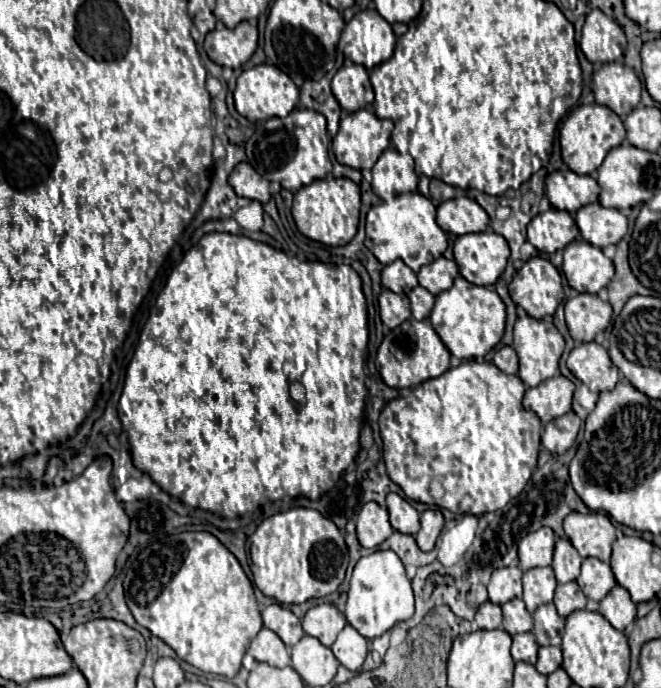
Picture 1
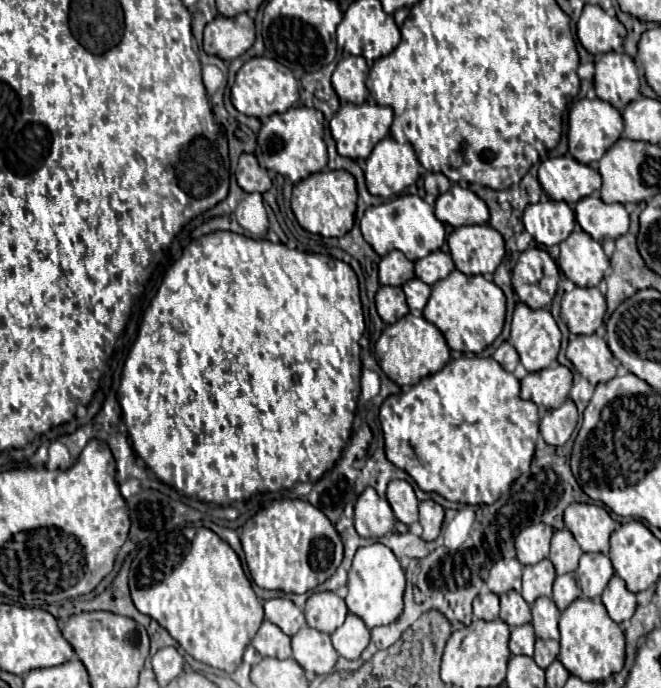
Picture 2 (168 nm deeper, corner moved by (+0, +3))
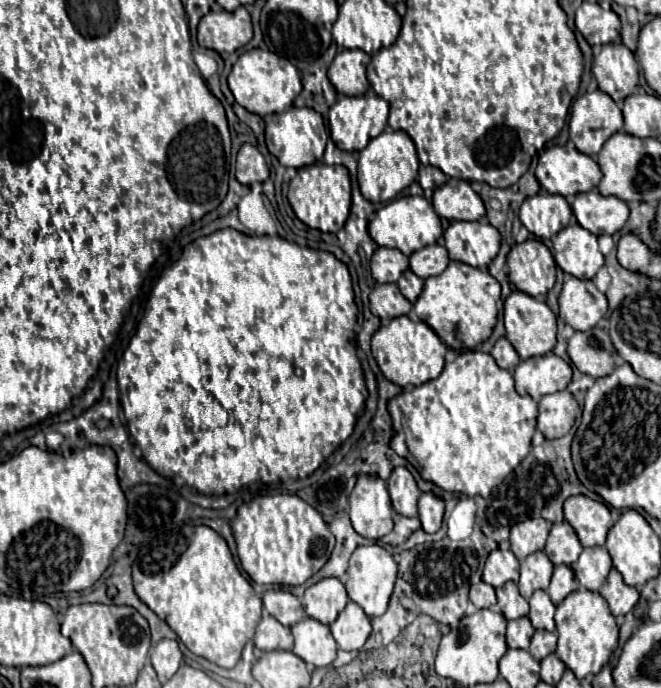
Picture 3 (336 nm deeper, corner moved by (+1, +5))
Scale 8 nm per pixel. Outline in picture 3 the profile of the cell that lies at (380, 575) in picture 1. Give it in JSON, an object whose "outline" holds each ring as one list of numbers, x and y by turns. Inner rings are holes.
{"outline":[[369,544,369,546,355,548,355,552,349,560,349,568,347,568,345,588,347,588,349,598,353,602,357,602,369,618,373,618,373,616,381,616,385,612,385,608,389,604,389,596,393,592,395,578,397,578,397,564,395,564,393,556,385,548,379,548,377,544]]}

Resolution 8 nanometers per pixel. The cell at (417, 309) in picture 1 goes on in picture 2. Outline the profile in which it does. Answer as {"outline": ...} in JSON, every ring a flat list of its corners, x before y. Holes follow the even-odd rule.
{"outline":[[414,278,414,280,406,282,406,286,402,286,402,290,406,294,410,312,414,312,414,314,422,312,426,302,428,302,428,298,430,298,430,286,426,286,422,280]]}

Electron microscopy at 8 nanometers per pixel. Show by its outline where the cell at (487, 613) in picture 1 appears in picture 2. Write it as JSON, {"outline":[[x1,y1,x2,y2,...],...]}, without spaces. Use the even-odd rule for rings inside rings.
{"outline":[[482,592,482,594,478,594,478,598,474,600,474,616,490,622,490,620,496,620,498,614,500,614,498,596,494,592]]}

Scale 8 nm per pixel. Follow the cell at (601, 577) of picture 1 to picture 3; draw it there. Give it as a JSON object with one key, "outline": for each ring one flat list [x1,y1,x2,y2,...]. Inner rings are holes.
{"outline":[[603,546,583,548,579,560,571,568,583,588,597,592,611,570,611,556]]}

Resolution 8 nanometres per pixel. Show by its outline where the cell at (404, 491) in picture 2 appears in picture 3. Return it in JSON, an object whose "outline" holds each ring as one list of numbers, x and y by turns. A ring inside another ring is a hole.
{"outline":[[405,466,393,470,391,478,387,480,387,488,389,488,393,508,399,514,417,516,417,500,421,496,421,490,417,488,413,474]]}

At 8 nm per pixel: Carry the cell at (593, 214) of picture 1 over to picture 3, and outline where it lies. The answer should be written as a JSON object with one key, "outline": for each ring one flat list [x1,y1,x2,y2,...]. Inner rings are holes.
{"outline":[[597,190,575,196,573,214,577,222,593,234,615,234,629,218,629,208,615,196,601,196]]}

